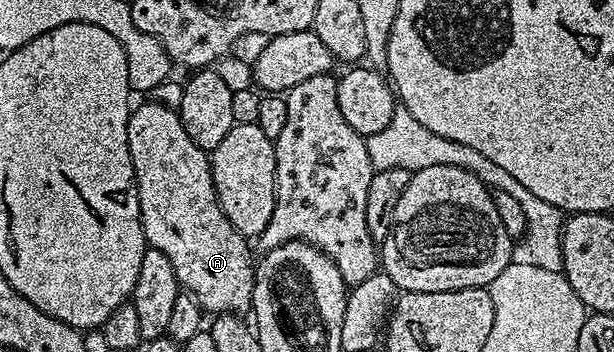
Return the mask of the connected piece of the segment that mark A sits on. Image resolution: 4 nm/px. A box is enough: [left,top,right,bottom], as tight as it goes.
[128,99,256,314]

